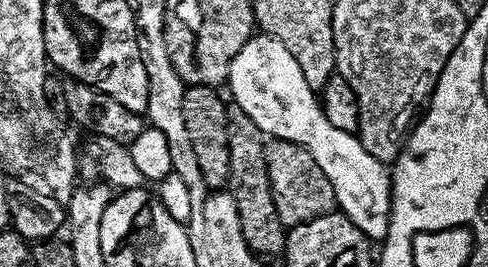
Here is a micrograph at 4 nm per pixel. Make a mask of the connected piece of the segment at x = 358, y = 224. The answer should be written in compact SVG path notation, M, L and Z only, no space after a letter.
M254 34L243 46L243 50L235 54L229 67L227 88L233 91L232 103L238 104L243 114L247 114L247 118L251 118L251 122L255 122L255 126L259 126L259 130L264 132L266 137L274 140L289 140L292 144L298 144L307 149L311 158L319 162L319 170L327 174L335 190L339 211L363 235L368 236L370 241L384 241L385 236L389 233L389 218L393 211L393 185L386 161L375 158L375 154L367 151L360 135L347 130L339 130L339 126L335 126L327 118L318 93L309 85L303 70L299 70L299 62L295 62L291 50L287 50L283 42L279 42L274 36Z

